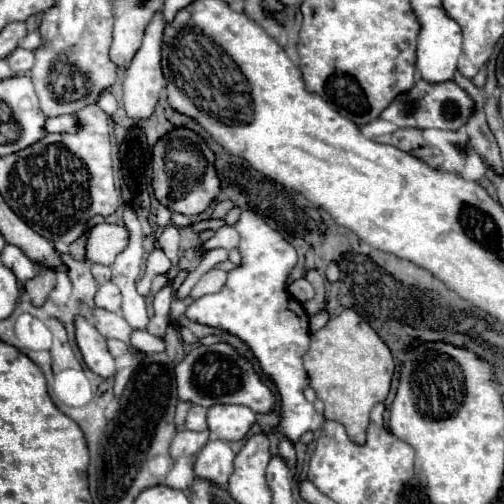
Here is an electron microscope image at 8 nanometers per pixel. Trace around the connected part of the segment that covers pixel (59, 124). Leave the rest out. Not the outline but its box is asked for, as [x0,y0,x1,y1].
[46,116,80,132]

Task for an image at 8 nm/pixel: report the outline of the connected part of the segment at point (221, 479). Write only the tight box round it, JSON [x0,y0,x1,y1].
[194,440,234,488]

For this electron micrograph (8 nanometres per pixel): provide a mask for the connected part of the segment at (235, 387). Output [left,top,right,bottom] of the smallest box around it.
[176,342,274,412]

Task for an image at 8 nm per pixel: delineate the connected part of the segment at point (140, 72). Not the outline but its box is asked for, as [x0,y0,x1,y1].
[124,12,166,122]

